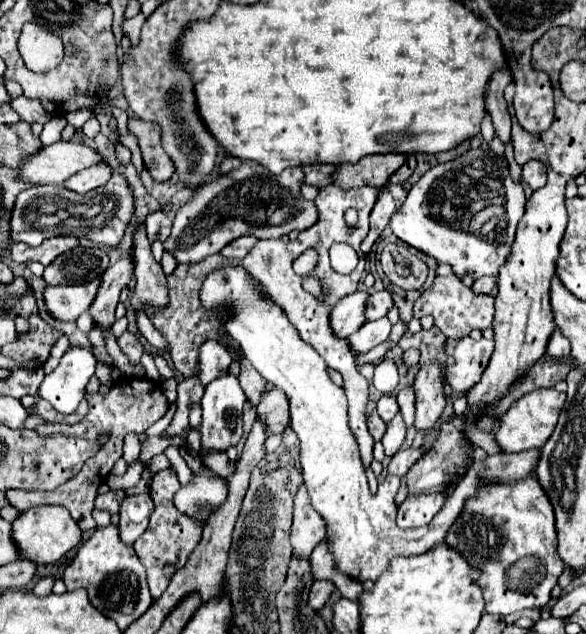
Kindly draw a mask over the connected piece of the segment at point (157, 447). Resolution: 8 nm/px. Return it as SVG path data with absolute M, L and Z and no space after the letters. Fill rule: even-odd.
M171 435L167 437L159 437L157 441L147 441L145 445L143 445L143 451L141 451L141 461L147 461L147 459L151 459L153 455L159 455L159 453L163 453L169 445L171 445Z

